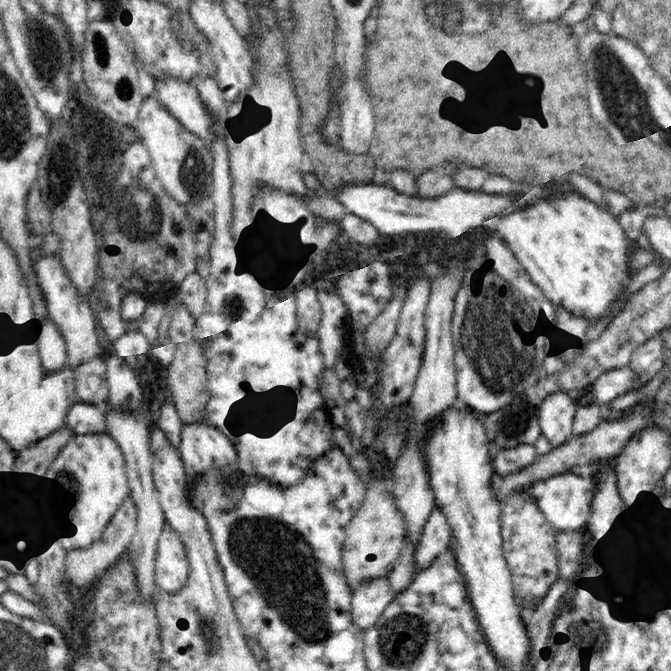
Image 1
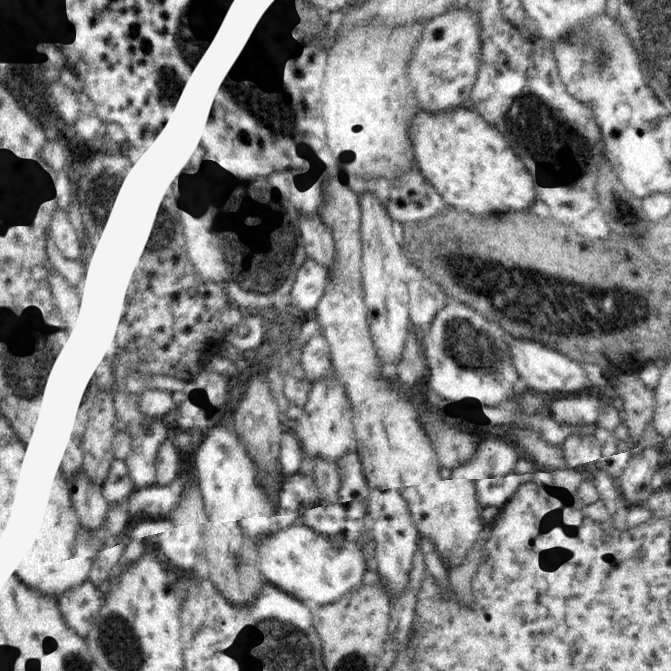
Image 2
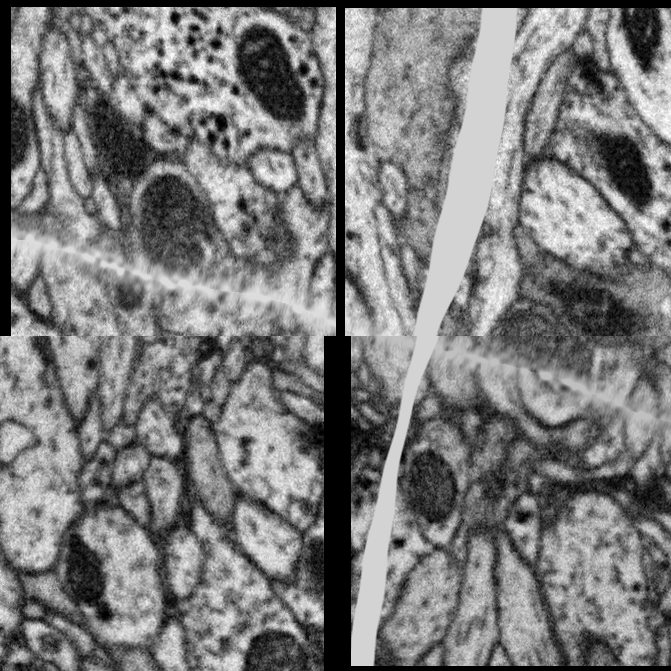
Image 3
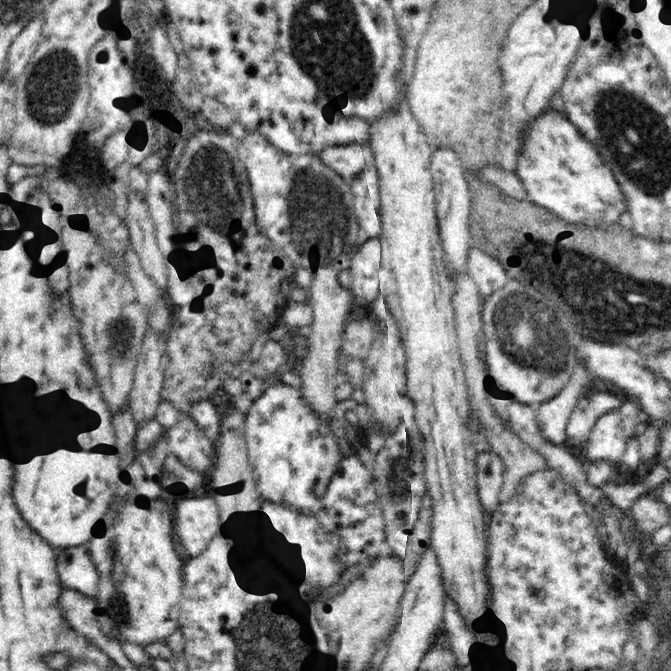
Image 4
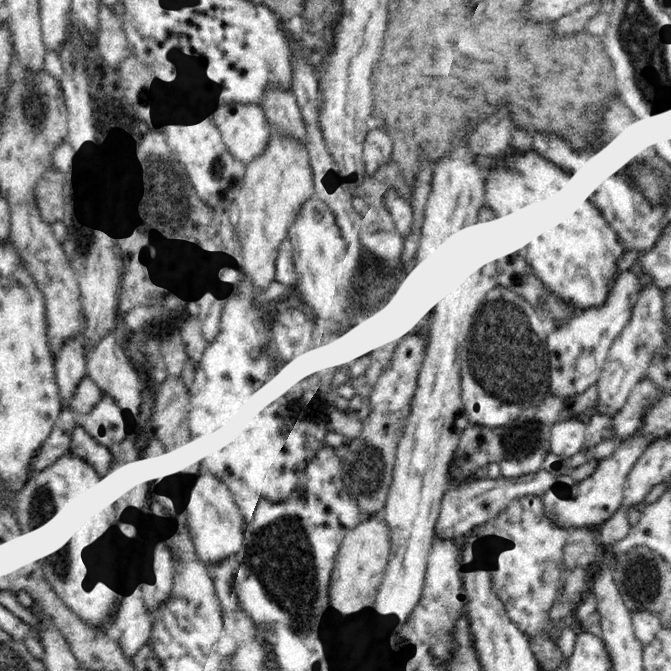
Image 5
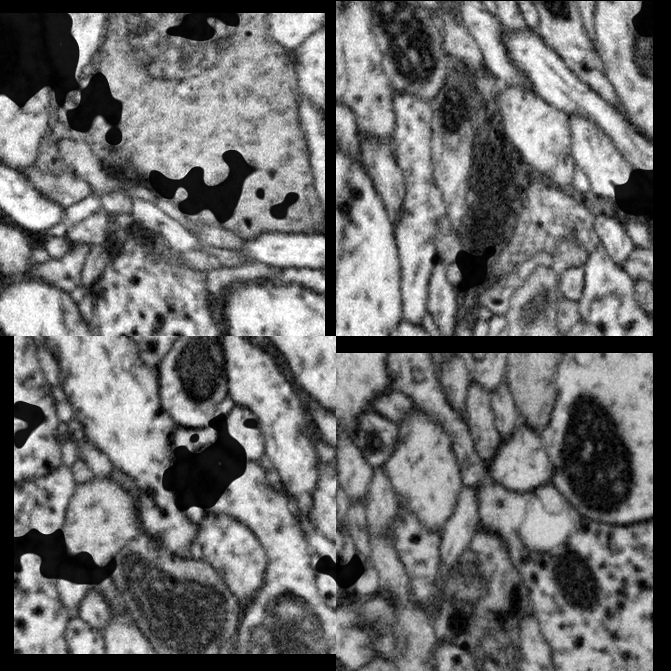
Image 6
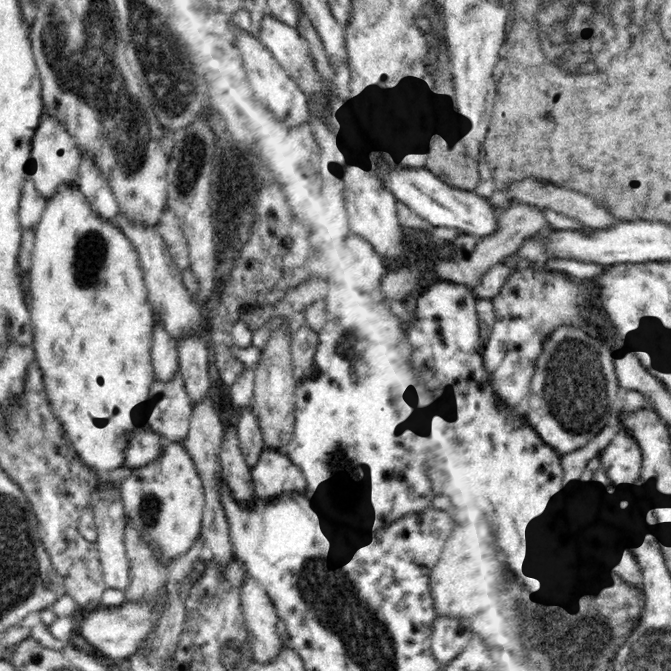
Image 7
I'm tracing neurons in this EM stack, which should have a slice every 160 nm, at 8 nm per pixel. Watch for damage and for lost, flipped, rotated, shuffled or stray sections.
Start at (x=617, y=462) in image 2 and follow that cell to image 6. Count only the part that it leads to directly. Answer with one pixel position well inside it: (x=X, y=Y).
(x=240, y=431)

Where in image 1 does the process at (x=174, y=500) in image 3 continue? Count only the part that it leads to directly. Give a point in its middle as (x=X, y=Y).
(x=83, y=566)

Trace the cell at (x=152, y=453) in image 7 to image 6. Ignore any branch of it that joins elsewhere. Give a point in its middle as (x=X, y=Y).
(x=377, y=439)

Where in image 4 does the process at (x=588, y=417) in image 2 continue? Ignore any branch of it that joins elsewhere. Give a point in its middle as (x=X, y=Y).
(x=588, y=409)

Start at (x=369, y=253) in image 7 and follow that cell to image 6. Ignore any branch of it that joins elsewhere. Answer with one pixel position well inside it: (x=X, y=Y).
(x=612, y=231)

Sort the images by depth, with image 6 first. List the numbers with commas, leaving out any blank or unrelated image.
6, 7, 1, 5, 3, 4, 2

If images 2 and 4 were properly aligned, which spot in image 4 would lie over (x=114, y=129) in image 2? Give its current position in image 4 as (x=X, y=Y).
(x=223, y=120)

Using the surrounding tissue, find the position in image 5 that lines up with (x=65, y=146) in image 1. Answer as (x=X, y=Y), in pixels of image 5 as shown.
(x=92, y=133)

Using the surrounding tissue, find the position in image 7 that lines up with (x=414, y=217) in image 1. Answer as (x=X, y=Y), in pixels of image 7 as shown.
(x=527, y=248)

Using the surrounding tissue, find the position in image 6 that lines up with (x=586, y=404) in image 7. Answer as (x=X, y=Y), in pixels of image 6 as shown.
(x=210, y=381)

